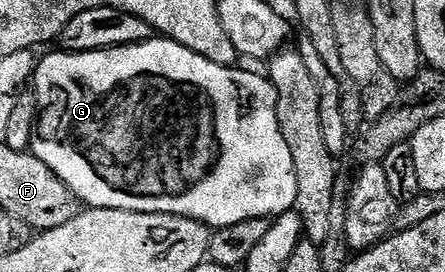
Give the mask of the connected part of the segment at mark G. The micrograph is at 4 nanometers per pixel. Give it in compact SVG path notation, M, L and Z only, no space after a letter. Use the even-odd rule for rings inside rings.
M162 36L152 37L150 42L138 42L136 46L115 46L111 50L94 50L93 52L81 52L80 54L54 53L47 54L44 58L40 57L35 67L33 93L37 113L35 116L35 134L31 137L29 150L30 153L37 156L37 160L41 160L45 164L49 164L49 168L53 168L56 176L75 193L75 197L79 199L84 207L97 210L132 210L142 214L176 214L177 216L197 220L208 228L241 224L241 220L253 220L254 218L274 220L281 214L294 211L295 201L297 200L297 172L293 172L293 156L289 153L289 144L285 144L285 136L281 136L281 128L277 124L277 96L275 95L275 85L271 82L270 77L263 75L262 78L261 75L254 74L251 70L239 70L238 65L222 66L221 64L213 64L213 60L205 60L205 56L197 56L197 52L193 52L189 48L185 48L181 44L172 42L171 39Z

